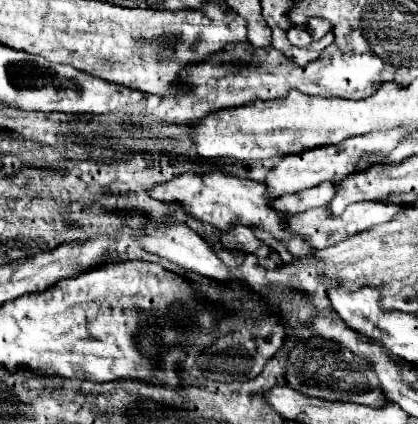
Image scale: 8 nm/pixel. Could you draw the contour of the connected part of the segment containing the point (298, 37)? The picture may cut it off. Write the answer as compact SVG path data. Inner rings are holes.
M296 26L288 30L288 38L290 38L290 42L292 42L294 46L302 46L302 40L312 40L312 36L310 36L306 30L296 28Z

